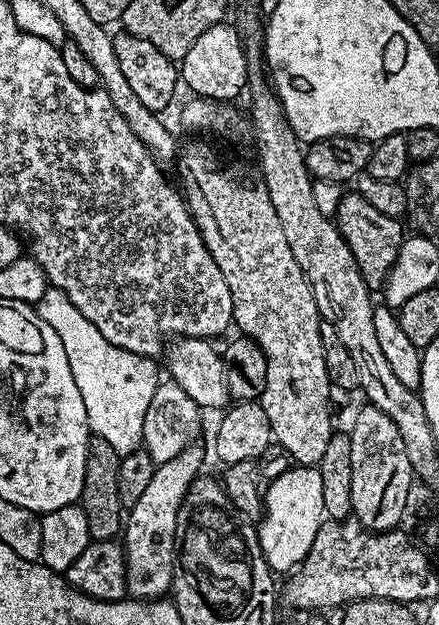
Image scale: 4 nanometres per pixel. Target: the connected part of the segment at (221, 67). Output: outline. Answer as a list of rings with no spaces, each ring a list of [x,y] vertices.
[[[222,23],[215,27],[207,27],[191,48],[187,55],[179,63],[179,81],[190,90],[190,94],[206,97],[212,101],[226,103],[236,102],[237,96],[246,92],[249,84],[249,72],[247,71],[247,55],[245,54],[245,42],[240,28],[237,29],[230,23]]]

